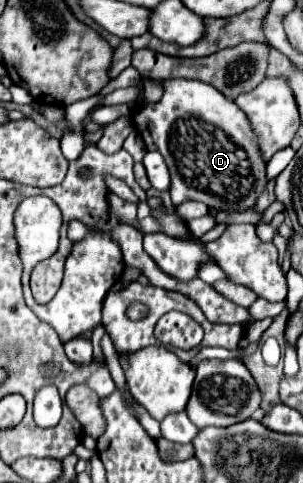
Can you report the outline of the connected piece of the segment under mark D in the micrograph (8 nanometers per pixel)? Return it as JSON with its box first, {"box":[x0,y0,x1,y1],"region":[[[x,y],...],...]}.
{"box":[133,79,265,211],"region":[[[165,79],[157,81],[163,87],[163,97],[157,103],[143,103],[133,115],[135,129],[143,135],[145,147],[149,151],[157,149],[171,173],[171,199],[173,203],[183,201],[203,201],[207,207],[223,207],[225,211],[249,209],[257,197],[263,193],[265,163],[257,157],[257,145],[253,145],[253,133],[249,133],[249,121],[235,101],[221,95],[213,85],[201,83],[197,79]]]}

